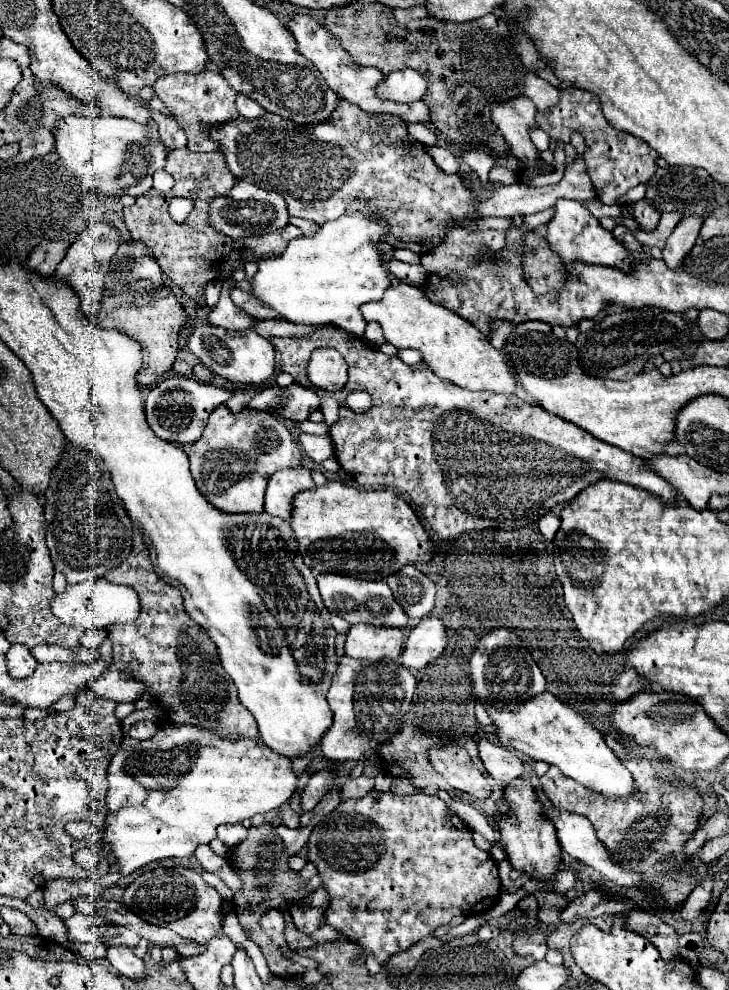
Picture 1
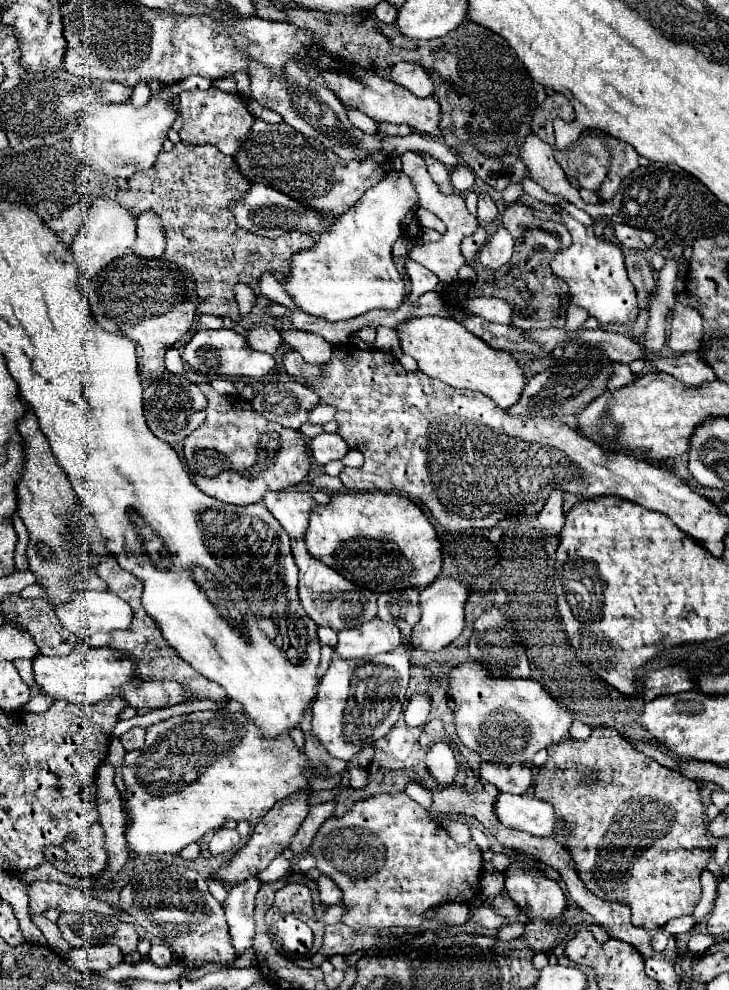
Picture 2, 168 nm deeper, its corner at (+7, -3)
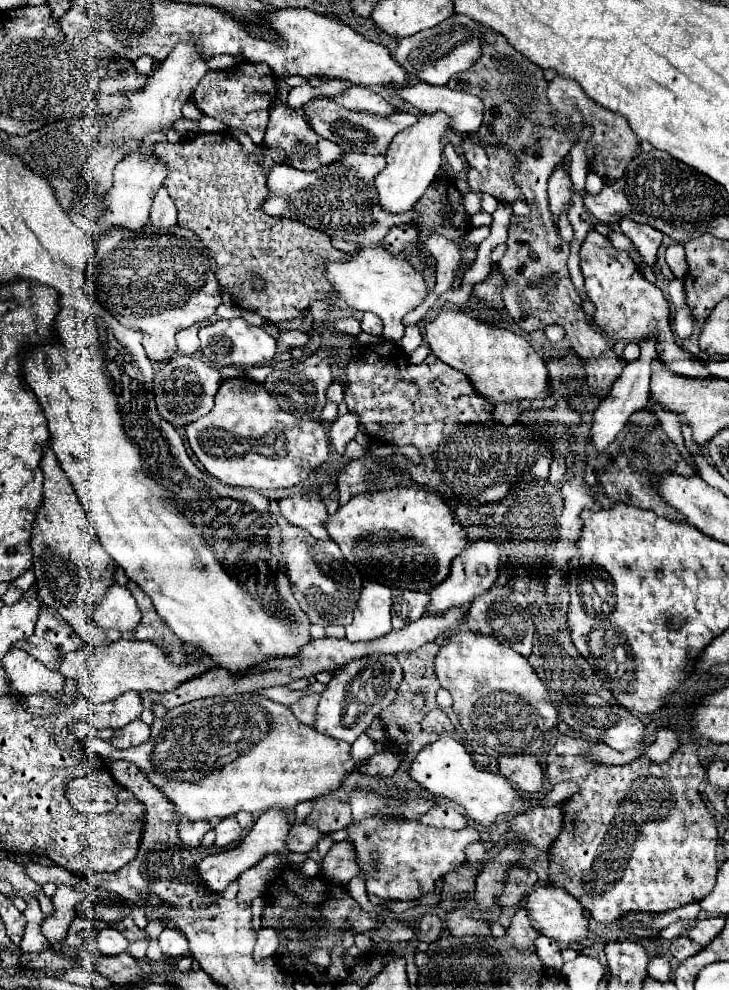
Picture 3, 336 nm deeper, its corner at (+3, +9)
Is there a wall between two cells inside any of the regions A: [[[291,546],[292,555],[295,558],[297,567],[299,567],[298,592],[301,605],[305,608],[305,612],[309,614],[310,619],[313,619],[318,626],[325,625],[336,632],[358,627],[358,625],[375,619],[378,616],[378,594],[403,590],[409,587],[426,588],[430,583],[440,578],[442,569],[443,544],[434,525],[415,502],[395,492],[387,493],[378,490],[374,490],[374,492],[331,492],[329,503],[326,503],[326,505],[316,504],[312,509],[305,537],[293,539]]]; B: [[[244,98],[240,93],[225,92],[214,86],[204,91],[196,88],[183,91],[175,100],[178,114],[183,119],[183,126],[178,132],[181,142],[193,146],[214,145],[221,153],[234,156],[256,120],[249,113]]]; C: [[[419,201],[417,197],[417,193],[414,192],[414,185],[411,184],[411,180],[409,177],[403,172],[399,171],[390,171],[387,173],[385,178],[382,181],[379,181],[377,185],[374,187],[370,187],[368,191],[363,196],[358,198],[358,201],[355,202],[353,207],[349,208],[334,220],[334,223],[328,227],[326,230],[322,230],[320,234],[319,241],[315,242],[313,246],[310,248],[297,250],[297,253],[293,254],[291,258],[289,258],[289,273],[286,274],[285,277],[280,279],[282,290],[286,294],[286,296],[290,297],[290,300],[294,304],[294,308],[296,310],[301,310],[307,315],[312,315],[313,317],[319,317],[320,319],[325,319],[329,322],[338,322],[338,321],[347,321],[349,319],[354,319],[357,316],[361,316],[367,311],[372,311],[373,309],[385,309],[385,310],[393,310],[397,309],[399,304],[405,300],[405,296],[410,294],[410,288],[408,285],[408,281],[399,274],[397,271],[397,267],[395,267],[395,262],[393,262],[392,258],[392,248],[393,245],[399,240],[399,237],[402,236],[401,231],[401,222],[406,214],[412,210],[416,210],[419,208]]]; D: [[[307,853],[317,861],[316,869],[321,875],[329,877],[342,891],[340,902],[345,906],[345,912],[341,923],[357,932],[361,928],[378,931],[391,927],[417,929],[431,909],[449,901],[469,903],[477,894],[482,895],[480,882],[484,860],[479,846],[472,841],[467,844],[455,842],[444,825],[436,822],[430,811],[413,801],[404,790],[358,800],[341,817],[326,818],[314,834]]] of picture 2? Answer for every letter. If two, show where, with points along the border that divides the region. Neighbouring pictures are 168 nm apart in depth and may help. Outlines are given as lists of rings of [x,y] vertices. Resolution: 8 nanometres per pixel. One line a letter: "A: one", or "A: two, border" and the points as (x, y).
A: two, border (304, 538), (306, 551), (311, 556), (336, 570), (352, 582), (368, 588), (377, 594)
B: one
C: one
D: one

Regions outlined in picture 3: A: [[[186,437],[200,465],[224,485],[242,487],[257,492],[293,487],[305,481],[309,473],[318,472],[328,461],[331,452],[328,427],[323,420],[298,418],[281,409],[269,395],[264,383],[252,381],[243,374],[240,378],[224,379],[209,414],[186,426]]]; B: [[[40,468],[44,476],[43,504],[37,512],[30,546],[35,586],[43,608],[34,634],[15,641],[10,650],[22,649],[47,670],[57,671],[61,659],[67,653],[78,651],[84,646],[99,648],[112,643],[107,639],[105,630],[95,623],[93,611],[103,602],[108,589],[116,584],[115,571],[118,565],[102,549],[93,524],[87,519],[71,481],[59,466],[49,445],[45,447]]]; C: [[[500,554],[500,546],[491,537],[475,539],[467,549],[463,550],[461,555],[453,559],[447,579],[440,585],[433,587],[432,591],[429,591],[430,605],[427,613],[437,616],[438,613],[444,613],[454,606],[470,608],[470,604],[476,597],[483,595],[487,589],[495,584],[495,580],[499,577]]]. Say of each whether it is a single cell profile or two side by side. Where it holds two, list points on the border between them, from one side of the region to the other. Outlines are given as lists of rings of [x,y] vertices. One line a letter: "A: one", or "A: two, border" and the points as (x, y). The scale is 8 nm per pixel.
A: one
B: two, border (43, 607), (45, 605), (54, 608), (76, 632), (84, 645)
C: one

